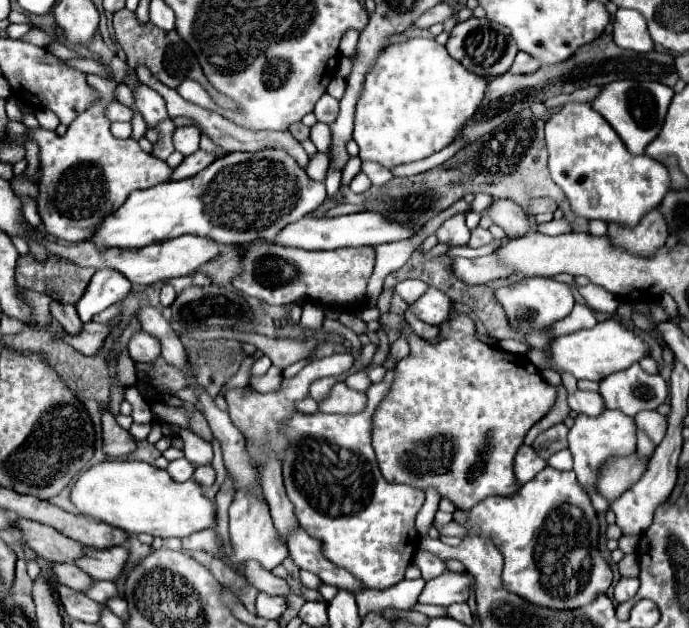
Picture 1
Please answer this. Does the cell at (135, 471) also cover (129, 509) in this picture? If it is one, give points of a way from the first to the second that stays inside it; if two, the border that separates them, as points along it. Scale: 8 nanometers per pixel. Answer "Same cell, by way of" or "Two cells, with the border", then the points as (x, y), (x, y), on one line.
Same cell, by way of (126, 490)

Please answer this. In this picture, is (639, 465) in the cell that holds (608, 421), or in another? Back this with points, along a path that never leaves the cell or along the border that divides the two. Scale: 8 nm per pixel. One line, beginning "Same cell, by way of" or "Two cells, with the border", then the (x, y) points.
Two cells, with the border (610, 503), (596, 487), (600, 471), (608, 464), (610, 459), (616, 457), (626, 458), (636, 453)

